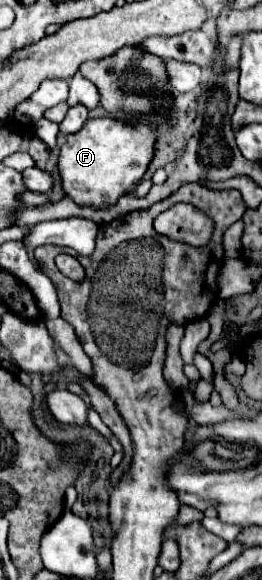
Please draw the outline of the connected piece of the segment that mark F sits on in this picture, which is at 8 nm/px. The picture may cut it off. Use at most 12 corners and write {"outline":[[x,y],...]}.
{"outline":[[72,106],[58,160],[80,206],[110,206],[142,180],[156,128],[86,120]]}

